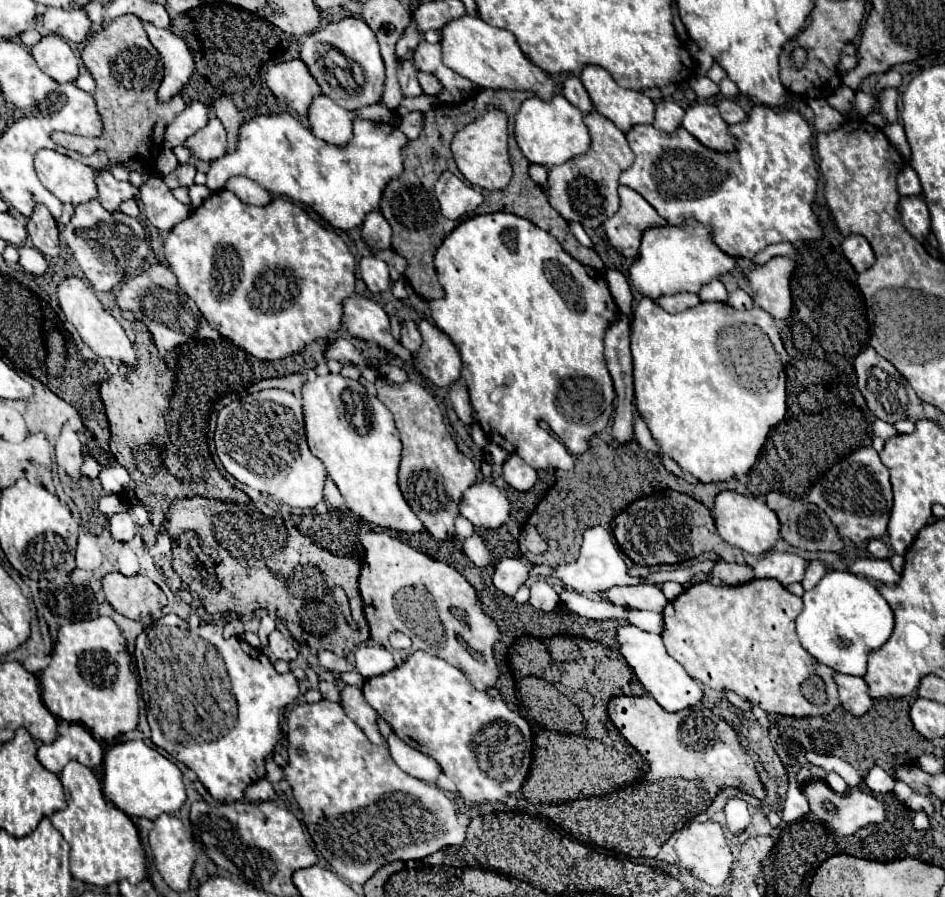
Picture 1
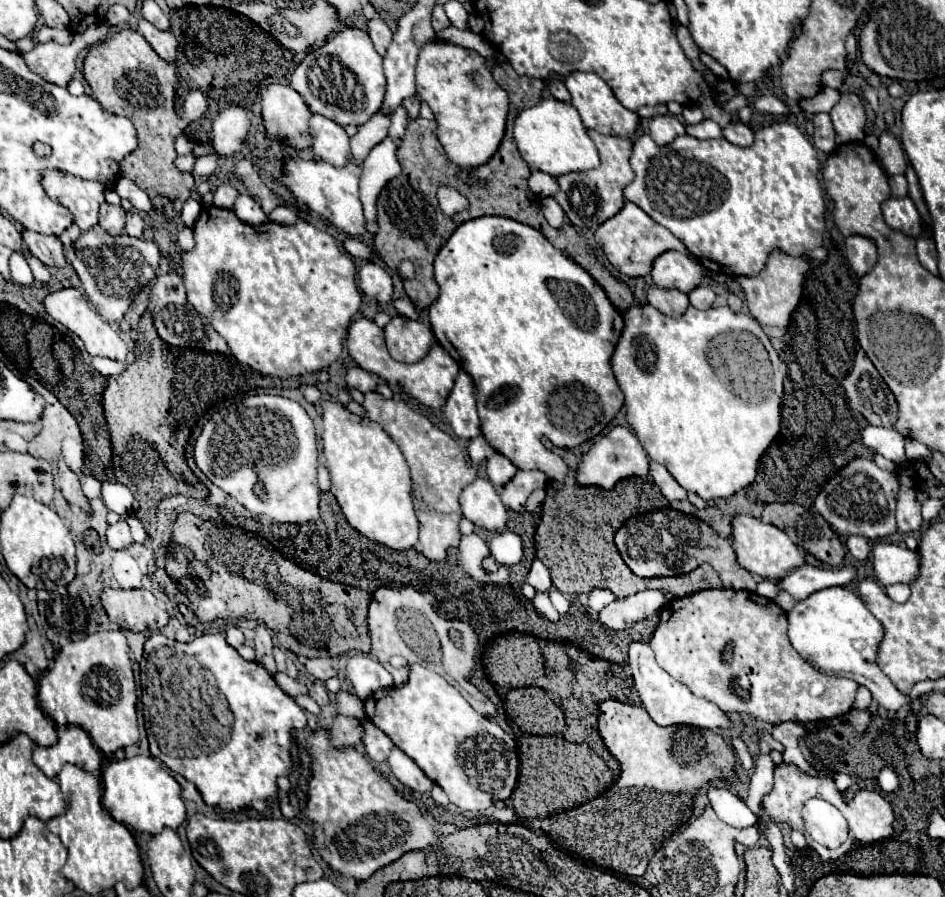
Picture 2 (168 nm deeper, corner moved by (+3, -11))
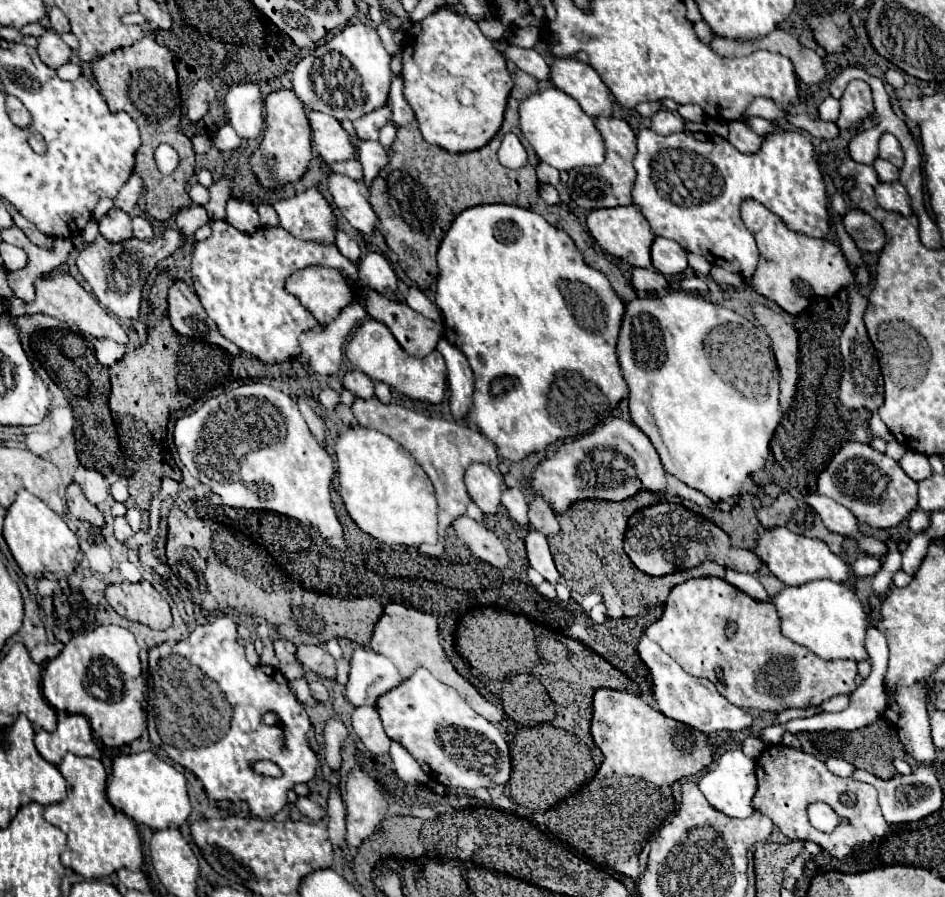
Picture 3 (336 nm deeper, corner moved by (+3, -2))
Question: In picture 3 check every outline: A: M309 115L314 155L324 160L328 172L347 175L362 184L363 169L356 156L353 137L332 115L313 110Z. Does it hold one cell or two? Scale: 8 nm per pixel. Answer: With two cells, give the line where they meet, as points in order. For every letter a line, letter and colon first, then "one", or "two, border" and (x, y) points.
A: two, border (355, 155), (347, 160), (335, 161), (326, 165)

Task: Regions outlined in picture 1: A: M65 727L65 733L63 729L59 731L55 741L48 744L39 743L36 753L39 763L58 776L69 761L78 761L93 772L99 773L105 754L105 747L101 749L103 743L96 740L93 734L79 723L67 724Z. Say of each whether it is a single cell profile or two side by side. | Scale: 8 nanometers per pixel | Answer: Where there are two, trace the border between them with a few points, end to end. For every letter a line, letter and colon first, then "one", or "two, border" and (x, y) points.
A: one

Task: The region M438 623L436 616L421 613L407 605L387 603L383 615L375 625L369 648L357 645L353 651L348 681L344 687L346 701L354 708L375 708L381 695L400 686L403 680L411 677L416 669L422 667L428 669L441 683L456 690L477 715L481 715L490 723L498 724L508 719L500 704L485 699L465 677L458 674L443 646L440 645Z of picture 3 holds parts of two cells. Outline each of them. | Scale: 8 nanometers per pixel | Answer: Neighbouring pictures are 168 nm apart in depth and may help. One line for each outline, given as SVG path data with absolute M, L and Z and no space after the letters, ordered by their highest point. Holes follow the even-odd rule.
M387 603L384 606L383 615L375 625L369 648L390 659L398 668L403 680L411 677L419 667L426 668L441 683L456 690L477 715L481 715L492 724L498 724L500 721L508 719L500 704L485 699L465 677L458 674L443 646L440 645L438 623L436 616L421 613L421 611L407 607L407 605Z
M357 645L353 653L344 697L354 708L375 708L377 699L400 686L403 678L390 659L372 648Z

